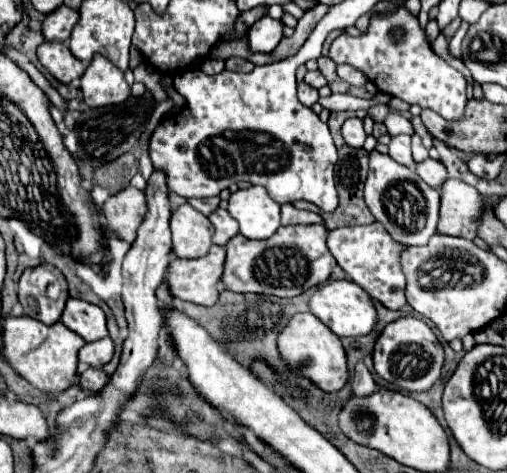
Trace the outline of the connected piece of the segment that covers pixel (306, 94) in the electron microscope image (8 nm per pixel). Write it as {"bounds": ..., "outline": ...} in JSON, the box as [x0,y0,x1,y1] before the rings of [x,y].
{"bounds":[297,81,319,107],"outline":[[[301,81],[301,83],[297,85],[297,91],[299,91],[299,101],[301,101],[303,105],[307,105],[307,107],[311,107],[313,103],[317,103],[317,99],[319,99],[317,89],[311,87],[311,85],[307,85],[305,81]]]}

